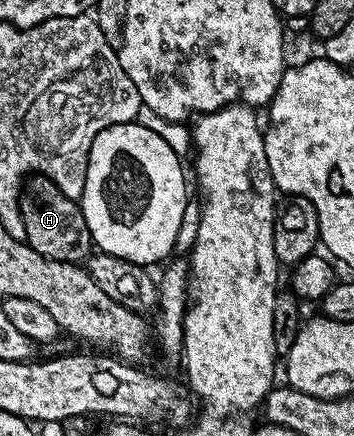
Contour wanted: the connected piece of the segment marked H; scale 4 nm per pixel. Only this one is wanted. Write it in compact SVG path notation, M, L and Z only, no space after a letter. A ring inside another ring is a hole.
M33 176L24 183L21 191L21 215L25 241L35 252L56 262L81 264L94 253L93 237L78 199L68 198L51 179Z

